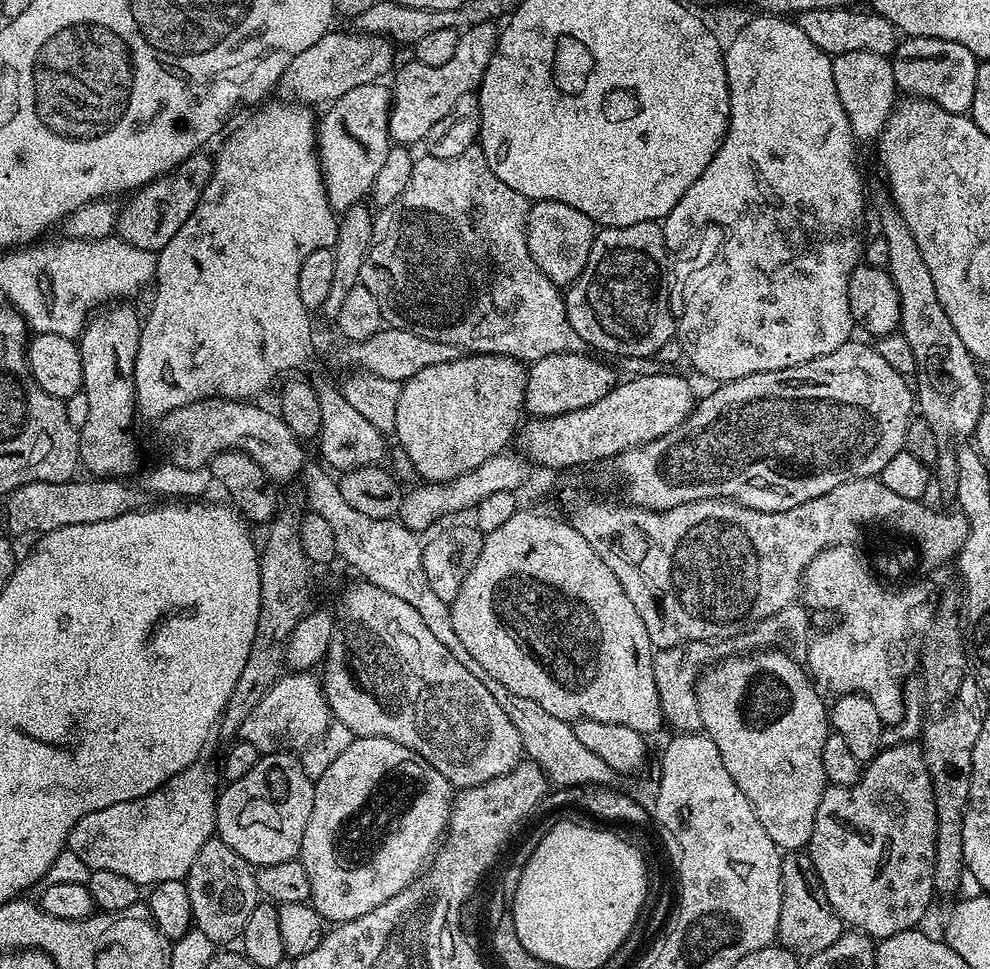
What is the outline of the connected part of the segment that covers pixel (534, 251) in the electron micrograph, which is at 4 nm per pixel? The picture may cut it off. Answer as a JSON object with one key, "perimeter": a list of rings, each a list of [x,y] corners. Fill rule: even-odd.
{"perimeter":[[[560,200],[535,201],[528,211],[527,249],[535,265],[559,288],[570,286],[589,260],[596,225],[591,218]]]}

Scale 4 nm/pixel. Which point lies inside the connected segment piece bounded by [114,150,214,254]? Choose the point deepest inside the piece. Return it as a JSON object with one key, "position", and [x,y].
{"position":[154,213]}

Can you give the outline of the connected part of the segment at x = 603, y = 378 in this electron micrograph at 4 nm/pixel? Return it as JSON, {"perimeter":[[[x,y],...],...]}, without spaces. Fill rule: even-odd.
{"perimeter":[[[583,351],[559,352],[531,361],[527,369],[528,381],[524,400],[527,415],[532,418],[558,416],[570,410],[582,410],[590,406],[590,402],[606,398],[606,394],[610,394],[610,390],[617,384],[618,376],[614,368],[612,373],[611,366],[603,364],[599,359],[603,360],[599,355]]]}

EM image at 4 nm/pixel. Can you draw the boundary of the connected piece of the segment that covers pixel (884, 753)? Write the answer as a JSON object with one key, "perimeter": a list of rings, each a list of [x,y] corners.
{"perimeter":[[[907,742],[898,745],[881,747],[880,752],[863,765],[860,781],[850,786],[828,786],[822,794],[822,802],[818,802],[818,814],[814,818],[814,830],[806,852],[812,858],[812,865],[826,890],[826,898],[832,909],[839,914],[849,929],[863,932],[877,941],[890,938],[899,932],[910,932],[928,912],[934,897],[934,846],[936,845],[936,799],[932,789],[932,779],[928,773],[928,761],[924,759],[924,749],[919,743]]]}

